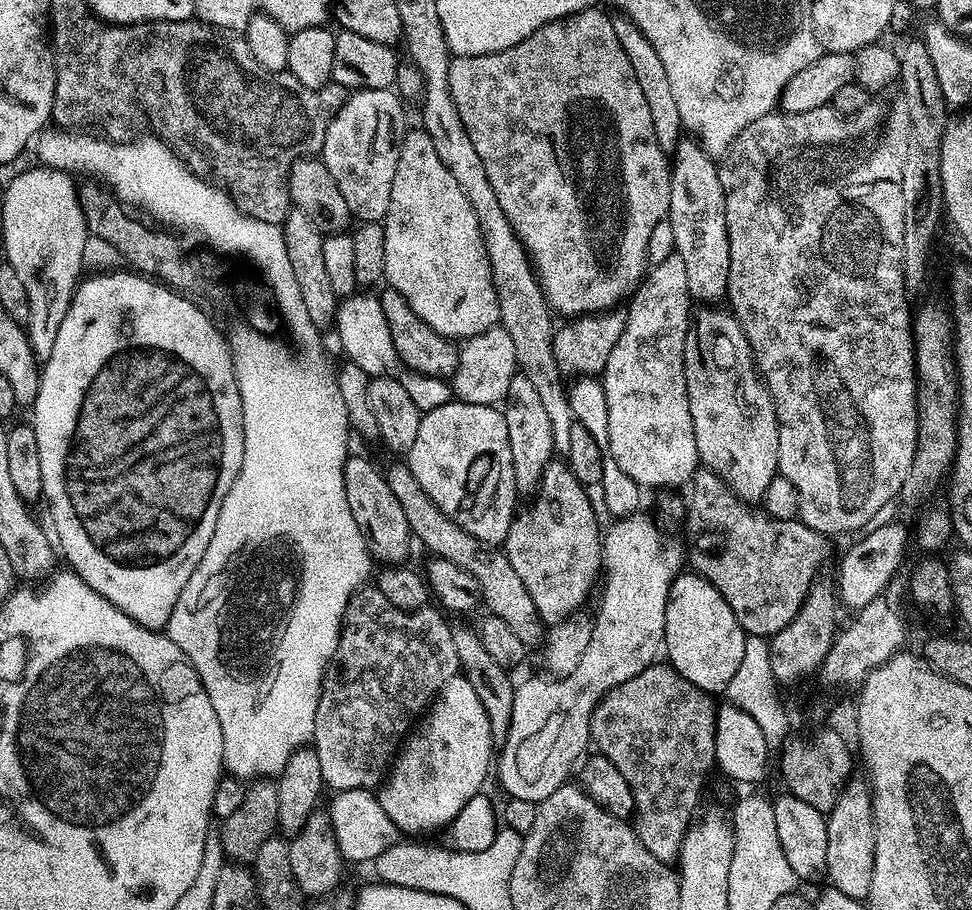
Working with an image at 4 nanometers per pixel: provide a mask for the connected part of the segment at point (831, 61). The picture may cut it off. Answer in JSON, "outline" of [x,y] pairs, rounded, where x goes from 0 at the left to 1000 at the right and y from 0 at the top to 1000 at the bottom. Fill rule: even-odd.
{"outline":[[[905,46],[893,48],[880,58],[880,62],[874,57],[848,57],[837,68],[833,68],[833,73],[821,77],[821,81],[817,81],[813,90],[809,90],[802,104],[801,122],[825,125],[829,121],[846,119],[853,112],[859,111],[862,99],[868,92],[876,91],[878,87],[877,66],[881,66],[880,91],[886,92],[889,98],[909,97],[917,88],[919,91],[920,86],[925,85],[926,81],[926,64],[921,56],[917,57],[907,49],[908,47]]]}

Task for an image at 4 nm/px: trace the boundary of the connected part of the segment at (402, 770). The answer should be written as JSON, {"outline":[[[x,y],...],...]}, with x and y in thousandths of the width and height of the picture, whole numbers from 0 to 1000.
{"outline":[[[471,741],[457,752],[442,781],[415,814],[397,860],[390,867],[392,886],[413,915],[452,915],[498,866],[507,835],[508,819],[500,780],[496,780],[488,754]]]}

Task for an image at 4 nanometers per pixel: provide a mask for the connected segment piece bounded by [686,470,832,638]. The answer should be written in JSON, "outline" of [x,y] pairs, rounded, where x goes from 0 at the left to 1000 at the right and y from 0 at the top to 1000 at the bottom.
{"outline":[[[718,516],[711,525],[706,542],[706,577],[708,593],[712,599],[706,602],[706,615],[712,619],[711,627],[738,646],[743,657],[750,663],[756,679],[770,699],[792,701],[805,692],[827,665],[831,651],[841,641],[844,623],[852,615],[856,602],[853,590],[840,585],[821,569],[796,571],[789,565],[778,567],[779,559],[760,549],[750,541],[747,530],[739,521]]]}

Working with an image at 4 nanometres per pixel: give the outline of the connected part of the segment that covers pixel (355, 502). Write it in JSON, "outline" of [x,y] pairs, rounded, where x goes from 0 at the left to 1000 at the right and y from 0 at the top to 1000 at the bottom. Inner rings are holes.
{"outline":[[[359,500],[358,507],[354,509],[354,533],[356,552],[360,552],[360,565],[364,565],[368,582],[372,582],[384,616],[395,622],[415,621],[419,616],[416,614],[424,607],[426,590],[422,574],[418,574],[418,565],[405,538],[401,538],[401,530],[397,530],[392,511],[387,511],[374,501]]]}

